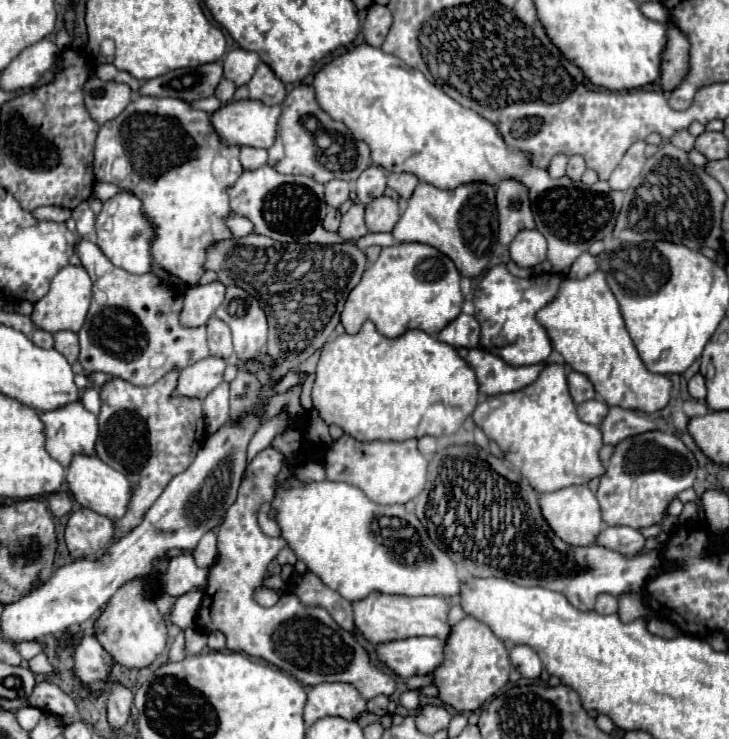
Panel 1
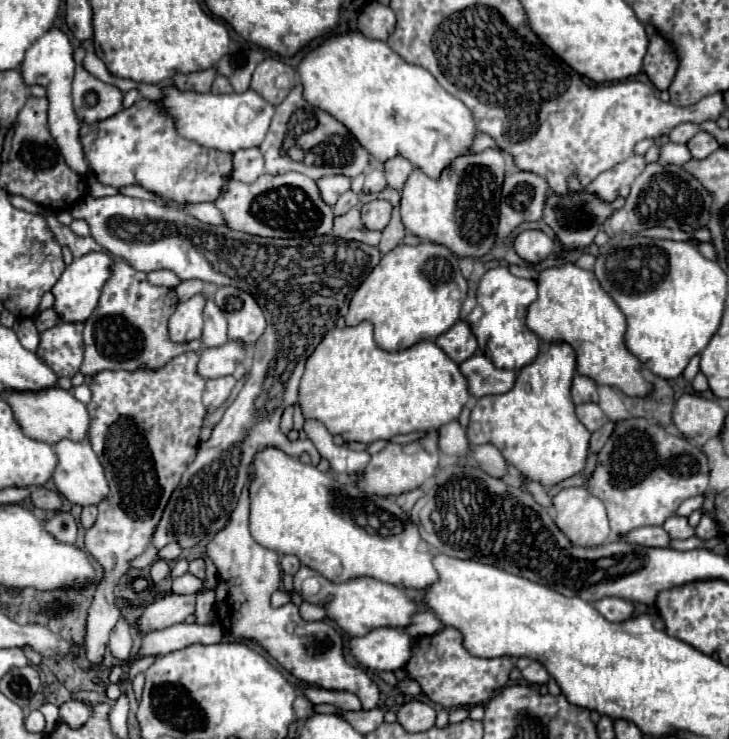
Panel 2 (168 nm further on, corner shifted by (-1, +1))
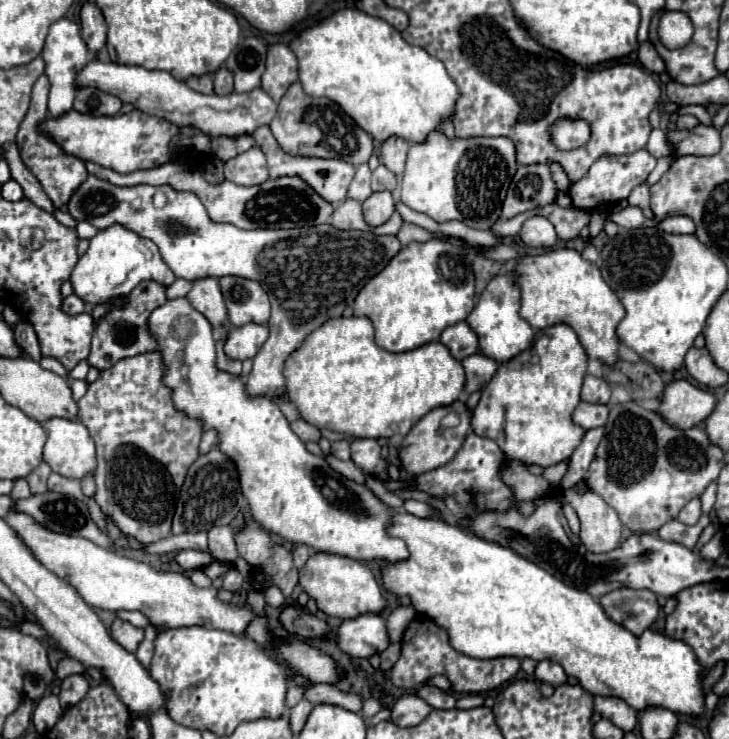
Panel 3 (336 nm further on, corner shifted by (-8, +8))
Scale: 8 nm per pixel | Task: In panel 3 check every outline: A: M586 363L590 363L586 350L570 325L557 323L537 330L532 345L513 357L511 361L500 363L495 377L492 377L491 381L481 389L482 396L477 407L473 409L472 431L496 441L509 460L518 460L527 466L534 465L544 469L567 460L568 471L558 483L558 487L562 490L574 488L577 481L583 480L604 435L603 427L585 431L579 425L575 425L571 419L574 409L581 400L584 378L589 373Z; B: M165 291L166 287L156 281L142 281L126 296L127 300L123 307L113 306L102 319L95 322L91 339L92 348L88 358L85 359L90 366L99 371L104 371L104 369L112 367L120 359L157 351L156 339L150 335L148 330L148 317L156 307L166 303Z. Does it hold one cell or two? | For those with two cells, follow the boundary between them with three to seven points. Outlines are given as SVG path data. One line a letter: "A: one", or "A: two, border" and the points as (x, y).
A: two, border (585, 431), (577, 445), (568, 459)
B: one

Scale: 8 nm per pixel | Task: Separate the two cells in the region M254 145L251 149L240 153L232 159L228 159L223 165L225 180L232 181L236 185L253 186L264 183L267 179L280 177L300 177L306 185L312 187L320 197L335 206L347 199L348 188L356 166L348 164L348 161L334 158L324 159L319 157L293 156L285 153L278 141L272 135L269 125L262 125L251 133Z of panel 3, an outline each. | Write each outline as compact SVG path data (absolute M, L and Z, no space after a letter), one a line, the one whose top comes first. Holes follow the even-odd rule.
M269 125L260 126L251 135L252 139L254 139L254 145L260 148L264 156L266 156L270 179L300 177L306 185L312 187L320 197L323 197L325 201L328 201L333 206L347 199L348 188L354 178L356 166L348 164L348 161L336 160L334 158L324 159L319 157L288 155L272 135Z
M256 146L228 159L223 165L225 180L236 185L260 185L269 179L267 159L262 150Z

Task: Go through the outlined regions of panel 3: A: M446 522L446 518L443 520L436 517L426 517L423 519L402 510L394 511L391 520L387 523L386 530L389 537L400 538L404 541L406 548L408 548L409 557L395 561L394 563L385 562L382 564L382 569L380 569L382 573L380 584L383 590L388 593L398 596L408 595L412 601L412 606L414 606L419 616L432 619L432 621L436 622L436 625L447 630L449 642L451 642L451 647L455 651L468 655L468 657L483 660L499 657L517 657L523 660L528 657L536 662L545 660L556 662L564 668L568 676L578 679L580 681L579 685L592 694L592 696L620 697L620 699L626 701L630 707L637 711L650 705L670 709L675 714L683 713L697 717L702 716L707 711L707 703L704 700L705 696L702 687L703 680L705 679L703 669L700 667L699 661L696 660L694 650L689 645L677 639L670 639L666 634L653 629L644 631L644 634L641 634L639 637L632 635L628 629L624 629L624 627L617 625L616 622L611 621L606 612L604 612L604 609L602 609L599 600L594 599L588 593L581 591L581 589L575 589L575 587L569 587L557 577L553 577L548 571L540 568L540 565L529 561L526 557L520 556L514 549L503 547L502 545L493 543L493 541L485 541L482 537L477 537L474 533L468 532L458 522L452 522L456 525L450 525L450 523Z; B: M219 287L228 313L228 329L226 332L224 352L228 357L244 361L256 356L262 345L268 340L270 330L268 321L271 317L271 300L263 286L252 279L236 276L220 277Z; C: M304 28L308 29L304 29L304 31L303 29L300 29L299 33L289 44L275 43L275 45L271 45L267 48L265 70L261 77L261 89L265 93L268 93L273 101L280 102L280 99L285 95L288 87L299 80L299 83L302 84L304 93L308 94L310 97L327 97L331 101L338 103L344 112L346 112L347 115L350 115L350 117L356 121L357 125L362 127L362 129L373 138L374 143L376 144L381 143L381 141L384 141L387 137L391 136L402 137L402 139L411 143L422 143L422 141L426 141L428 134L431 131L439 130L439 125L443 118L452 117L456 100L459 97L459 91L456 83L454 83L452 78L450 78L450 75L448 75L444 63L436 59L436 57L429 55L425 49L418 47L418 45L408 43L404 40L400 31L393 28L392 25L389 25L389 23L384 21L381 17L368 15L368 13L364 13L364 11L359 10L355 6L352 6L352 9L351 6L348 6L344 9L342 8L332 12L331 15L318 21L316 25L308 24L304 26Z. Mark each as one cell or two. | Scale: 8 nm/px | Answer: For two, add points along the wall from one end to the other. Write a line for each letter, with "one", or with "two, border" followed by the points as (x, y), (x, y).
A: one
B: two, border (267, 324), (248, 322), (230, 327)
C: two, border (288, 44), (287, 46), (296, 58), (298, 79)

